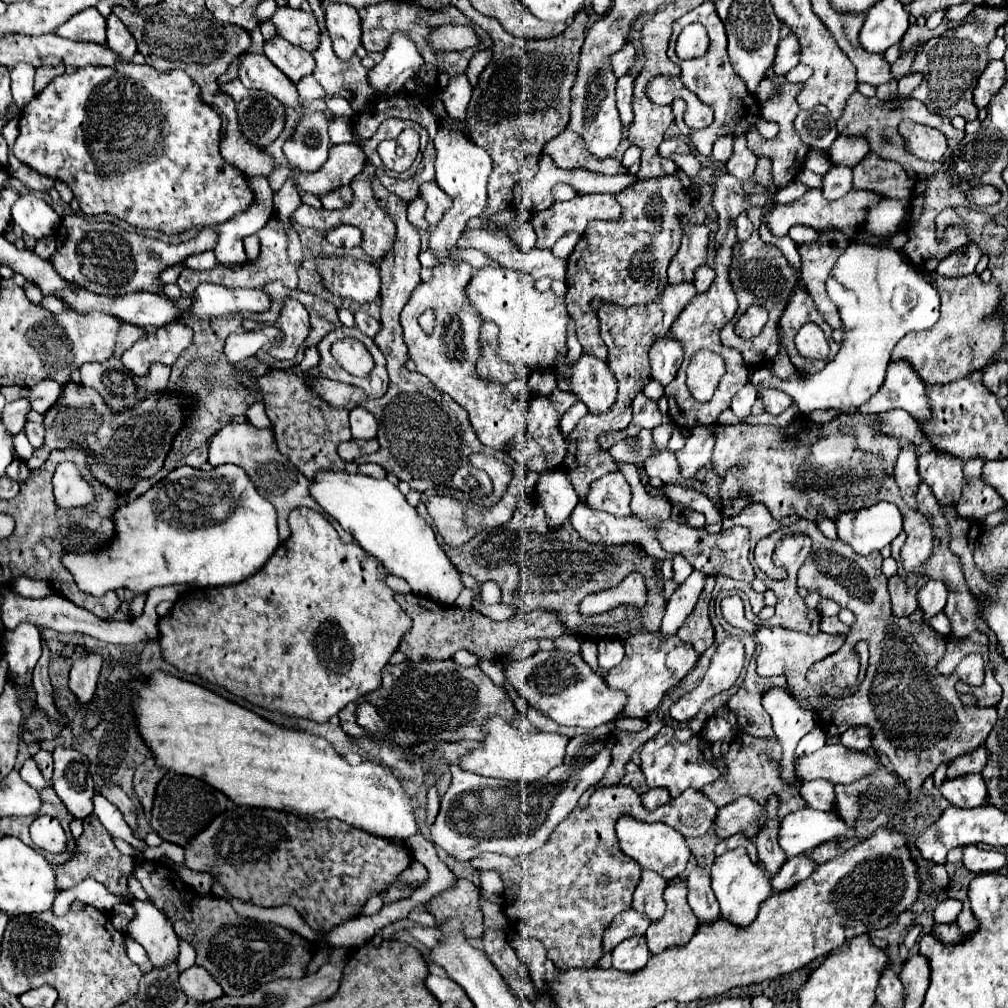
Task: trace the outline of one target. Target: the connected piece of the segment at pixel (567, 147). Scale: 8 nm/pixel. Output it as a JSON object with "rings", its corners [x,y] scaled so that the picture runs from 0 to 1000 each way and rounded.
{"rings":[[[562,128],[560,132],[546,138],[540,146],[540,152],[544,152],[550,158],[550,162],[560,168],[581,166],[581,168],[589,168],[595,172],[603,172],[603,174],[619,170],[617,162],[609,156],[601,156],[601,158],[587,156],[579,138],[575,138],[573,132],[569,132],[567,128]]]}

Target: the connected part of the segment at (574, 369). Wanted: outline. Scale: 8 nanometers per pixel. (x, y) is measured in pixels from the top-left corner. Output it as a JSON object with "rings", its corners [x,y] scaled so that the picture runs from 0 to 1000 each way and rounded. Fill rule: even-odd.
{"rings":[[[577,350],[573,358],[565,362],[563,380],[567,388],[581,400],[585,410],[597,410],[611,398],[611,376],[603,360],[589,354],[587,350]]]}

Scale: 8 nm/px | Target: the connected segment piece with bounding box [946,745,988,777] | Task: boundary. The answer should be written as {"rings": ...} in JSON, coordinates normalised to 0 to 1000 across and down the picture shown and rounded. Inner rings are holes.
{"rings":[[[972,739],[968,743],[968,747],[956,747],[952,751],[948,751],[942,757],[942,763],[938,767],[938,771],[950,771],[956,767],[972,767],[972,763],[976,763],[976,755],[980,753],[980,745],[976,739]]]}

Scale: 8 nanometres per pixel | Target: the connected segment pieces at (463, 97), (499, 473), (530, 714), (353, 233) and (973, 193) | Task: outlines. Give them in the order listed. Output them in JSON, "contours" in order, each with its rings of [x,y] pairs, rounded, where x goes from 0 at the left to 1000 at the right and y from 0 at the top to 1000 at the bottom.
{"contours":[[[[458,72],[456,76],[448,76],[446,82],[438,88],[438,92],[435,94],[437,100],[440,102],[442,110],[446,112],[446,116],[456,118],[460,124],[460,116],[462,116],[462,104],[466,100],[466,92],[468,92],[468,84],[462,76],[462,72]]],[[[470,449],[468,455],[466,455],[466,459],[470,463],[474,463],[474,465],[480,465],[486,471],[488,479],[493,483],[496,482],[496,487],[499,487],[496,489],[496,492],[501,489],[509,471],[506,461],[494,457],[494,455],[486,453],[486,451],[480,451],[480,449]]],[[[524,700],[519,709],[536,725],[552,726],[555,722],[555,719],[551,715],[528,700]]],[[[337,223],[325,229],[325,239],[331,245],[355,245],[359,241],[359,231],[349,223]]],[[[974,184],[974,186],[966,186],[966,188],[960,188],[958,191],[958,197],[966,203],[966,205],[980,205],[980,203],[988,203],[992,199],[994,191],[984,186],[984,184]]]]}

